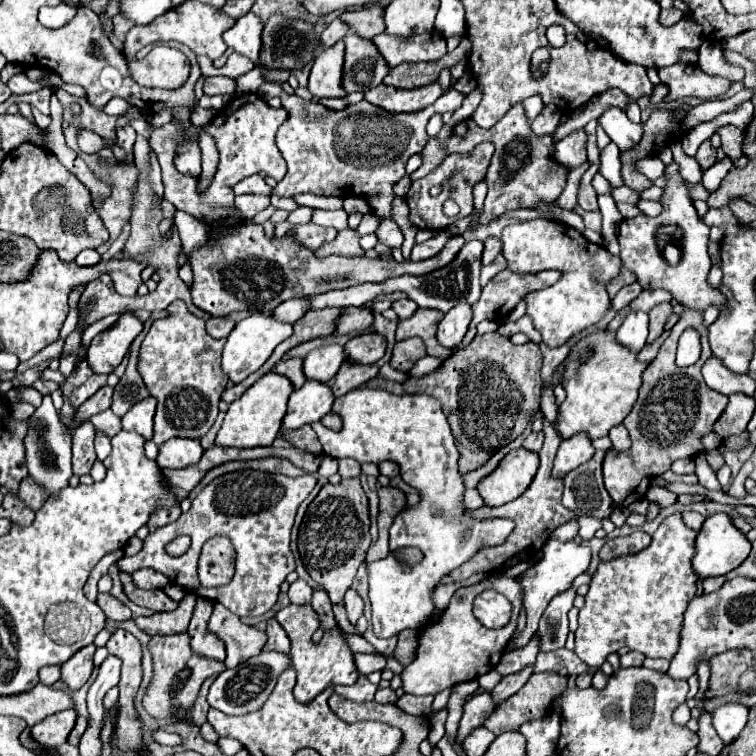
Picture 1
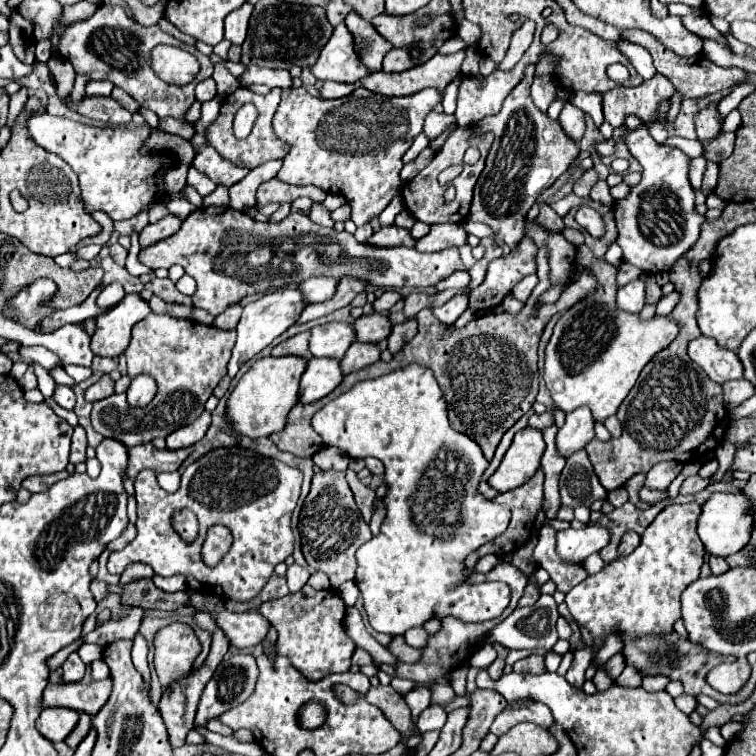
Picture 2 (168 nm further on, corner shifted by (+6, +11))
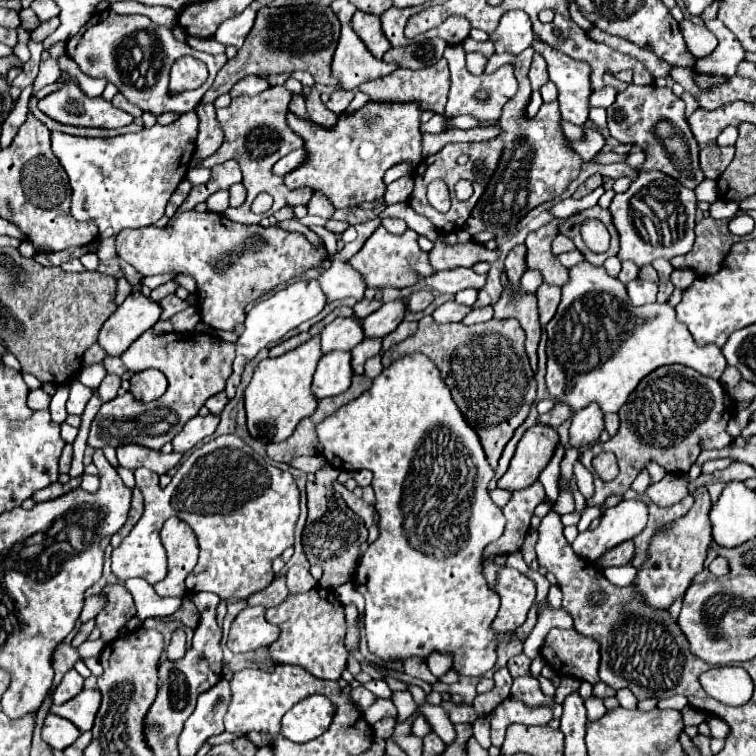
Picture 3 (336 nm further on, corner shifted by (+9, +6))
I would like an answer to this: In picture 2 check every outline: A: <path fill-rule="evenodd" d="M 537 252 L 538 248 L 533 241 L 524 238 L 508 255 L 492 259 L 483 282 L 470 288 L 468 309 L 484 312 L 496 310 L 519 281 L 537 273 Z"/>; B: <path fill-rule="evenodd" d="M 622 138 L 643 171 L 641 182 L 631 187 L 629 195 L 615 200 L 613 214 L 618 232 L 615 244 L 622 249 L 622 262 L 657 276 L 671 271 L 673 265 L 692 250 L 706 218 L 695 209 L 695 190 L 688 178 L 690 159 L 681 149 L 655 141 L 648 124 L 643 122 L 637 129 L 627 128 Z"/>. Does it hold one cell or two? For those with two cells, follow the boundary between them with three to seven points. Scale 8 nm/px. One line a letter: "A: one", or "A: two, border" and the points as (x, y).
A: one
B: one

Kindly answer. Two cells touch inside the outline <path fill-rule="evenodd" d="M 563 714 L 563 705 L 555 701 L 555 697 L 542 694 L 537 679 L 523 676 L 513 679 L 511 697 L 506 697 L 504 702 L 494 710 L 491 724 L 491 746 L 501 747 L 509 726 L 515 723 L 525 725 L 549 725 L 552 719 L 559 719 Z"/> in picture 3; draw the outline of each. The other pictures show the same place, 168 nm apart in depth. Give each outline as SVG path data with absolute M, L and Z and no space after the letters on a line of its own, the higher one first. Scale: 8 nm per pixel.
M529 675L513 679L511 697L522 700L523 704L531 707L549 706L553 710L553 719L559 719L563 714L563 705L558 704L555 697L544 696L538 680Z
M506 697L494 710L491 724L491 746L501 747L509 726L515 723L525 725L549 725L553 719L553 710L549 706L536 707L523 704L522 700Z

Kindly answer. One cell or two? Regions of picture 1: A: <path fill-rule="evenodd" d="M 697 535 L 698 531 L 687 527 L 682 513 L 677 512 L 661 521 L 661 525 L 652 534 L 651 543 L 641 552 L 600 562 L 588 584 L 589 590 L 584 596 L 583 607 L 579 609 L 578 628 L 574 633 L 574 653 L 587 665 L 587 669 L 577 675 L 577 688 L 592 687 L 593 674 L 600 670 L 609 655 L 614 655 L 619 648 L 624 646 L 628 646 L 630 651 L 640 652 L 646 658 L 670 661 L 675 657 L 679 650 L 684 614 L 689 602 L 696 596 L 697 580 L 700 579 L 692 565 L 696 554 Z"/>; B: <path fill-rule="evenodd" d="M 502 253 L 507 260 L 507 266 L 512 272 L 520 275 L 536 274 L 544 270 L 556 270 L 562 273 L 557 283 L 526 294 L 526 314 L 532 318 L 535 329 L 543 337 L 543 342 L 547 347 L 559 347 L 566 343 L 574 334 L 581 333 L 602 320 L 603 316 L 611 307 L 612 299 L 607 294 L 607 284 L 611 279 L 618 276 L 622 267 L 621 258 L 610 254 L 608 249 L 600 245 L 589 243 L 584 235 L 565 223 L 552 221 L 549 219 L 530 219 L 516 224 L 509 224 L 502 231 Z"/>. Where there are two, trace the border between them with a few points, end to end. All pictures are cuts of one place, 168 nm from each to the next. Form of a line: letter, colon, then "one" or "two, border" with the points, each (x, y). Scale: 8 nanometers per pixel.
A: one
B: one

